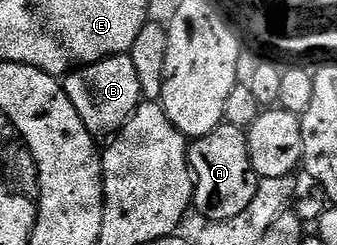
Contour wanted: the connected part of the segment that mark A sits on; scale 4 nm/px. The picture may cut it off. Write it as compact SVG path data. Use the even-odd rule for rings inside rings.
M223 122L220 127L213 129L213 133L194 140L188 146L187 160L191 166L191 178L195 181L193 207L204 215L208 224L236 217L253 201L260 178L255 174L253 161L249 157L247 132L244 128Z

